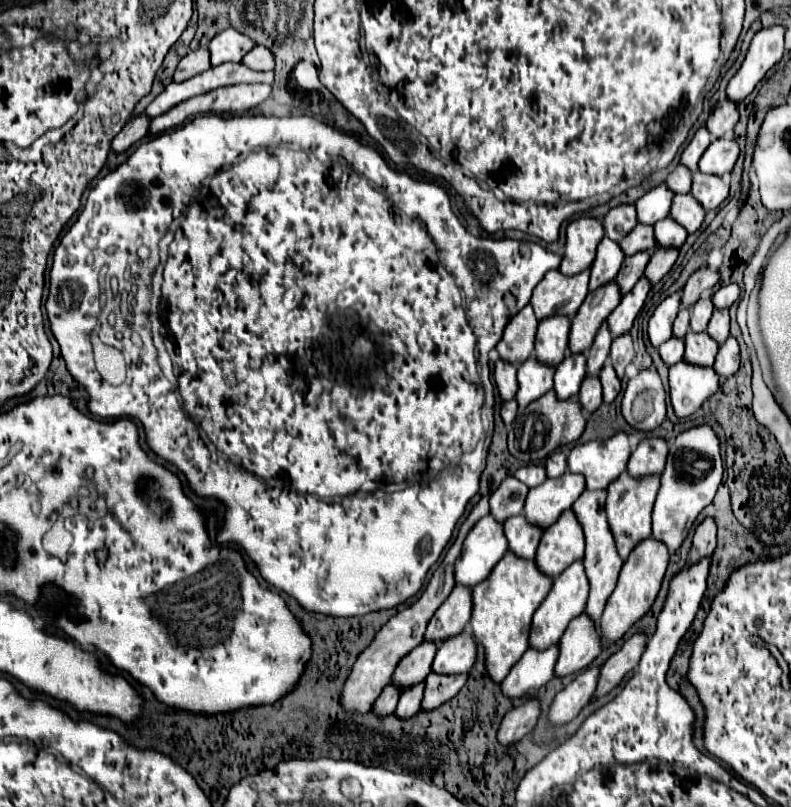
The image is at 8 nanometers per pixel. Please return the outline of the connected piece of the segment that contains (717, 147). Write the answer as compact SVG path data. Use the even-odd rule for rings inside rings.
M720 137L710 143L706 153L700 159L700 171L710 175L724 175L732 171L740 155L740 145L734 137Z

